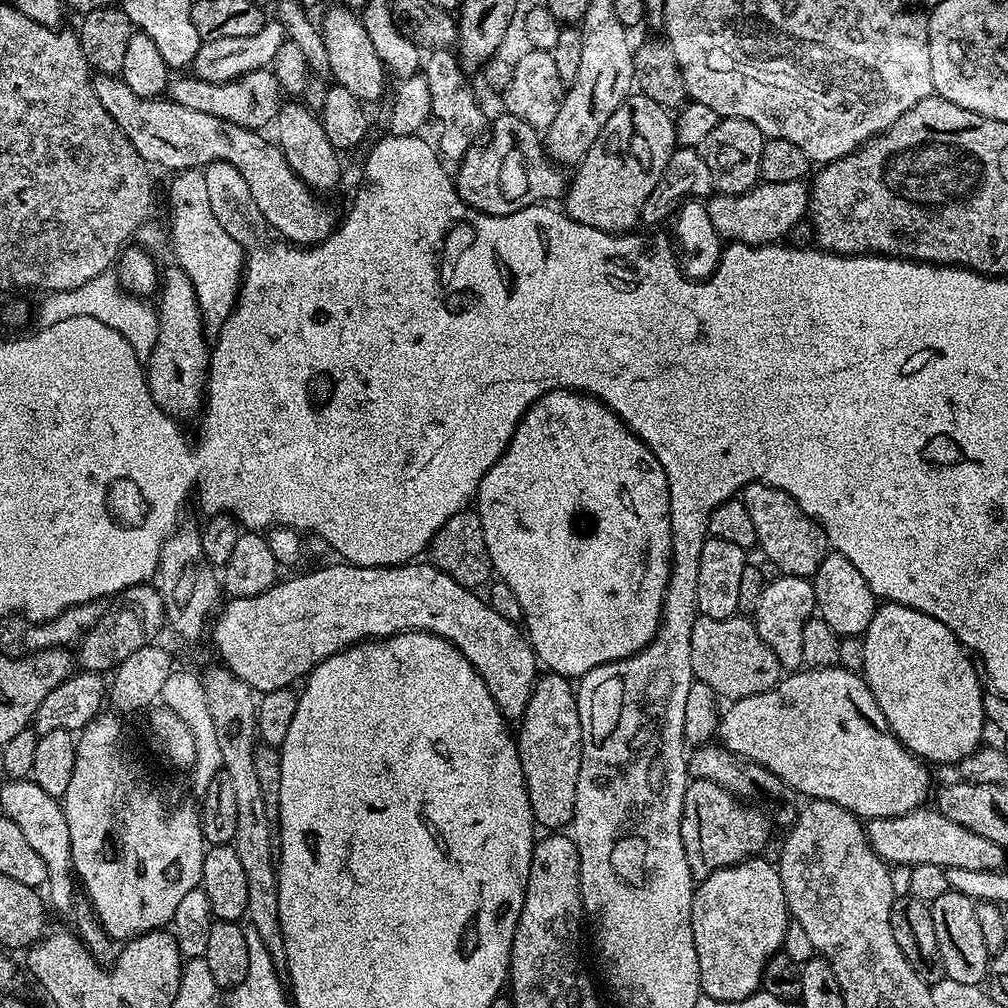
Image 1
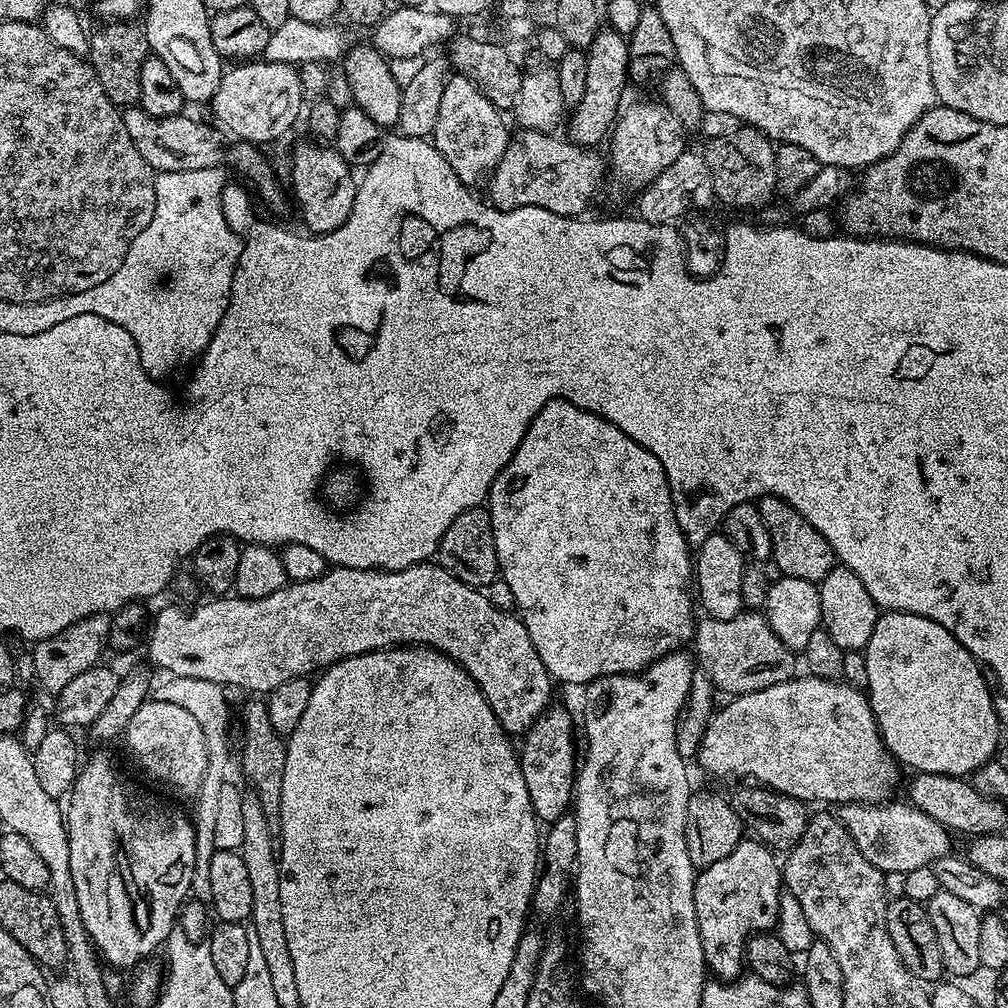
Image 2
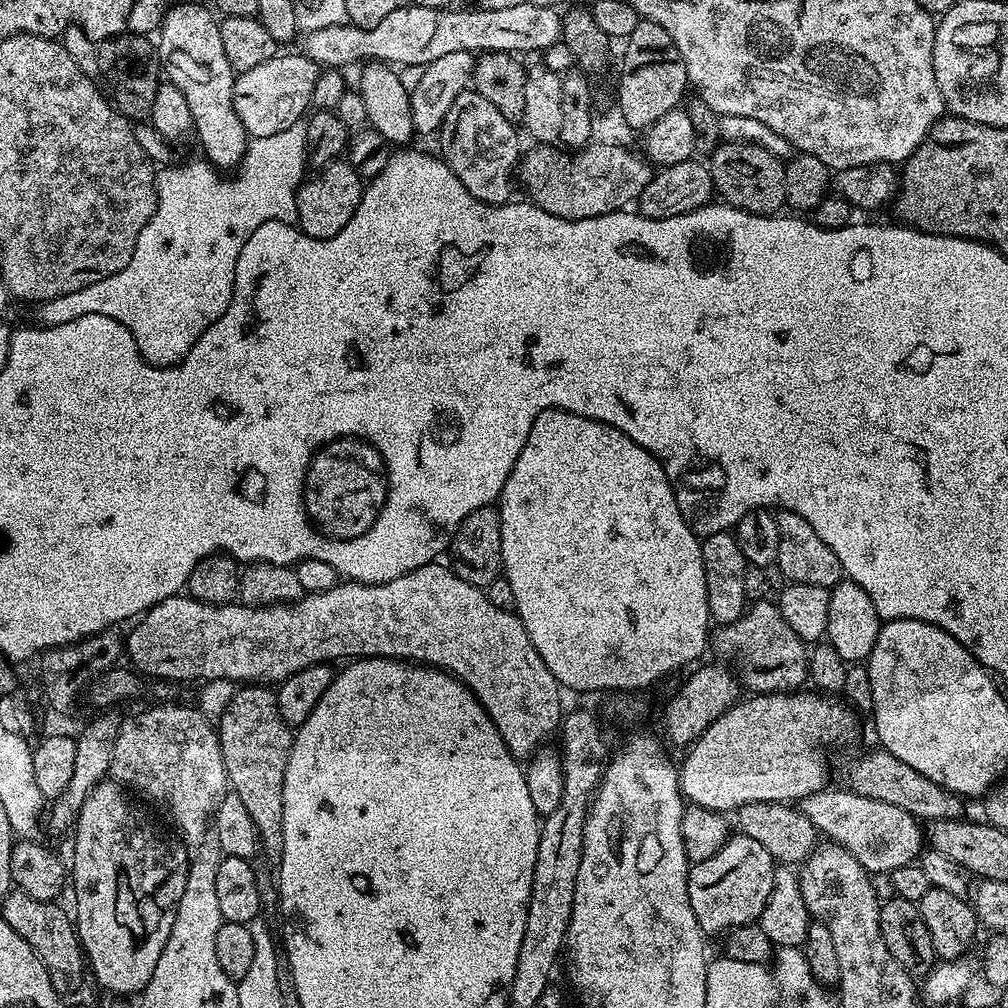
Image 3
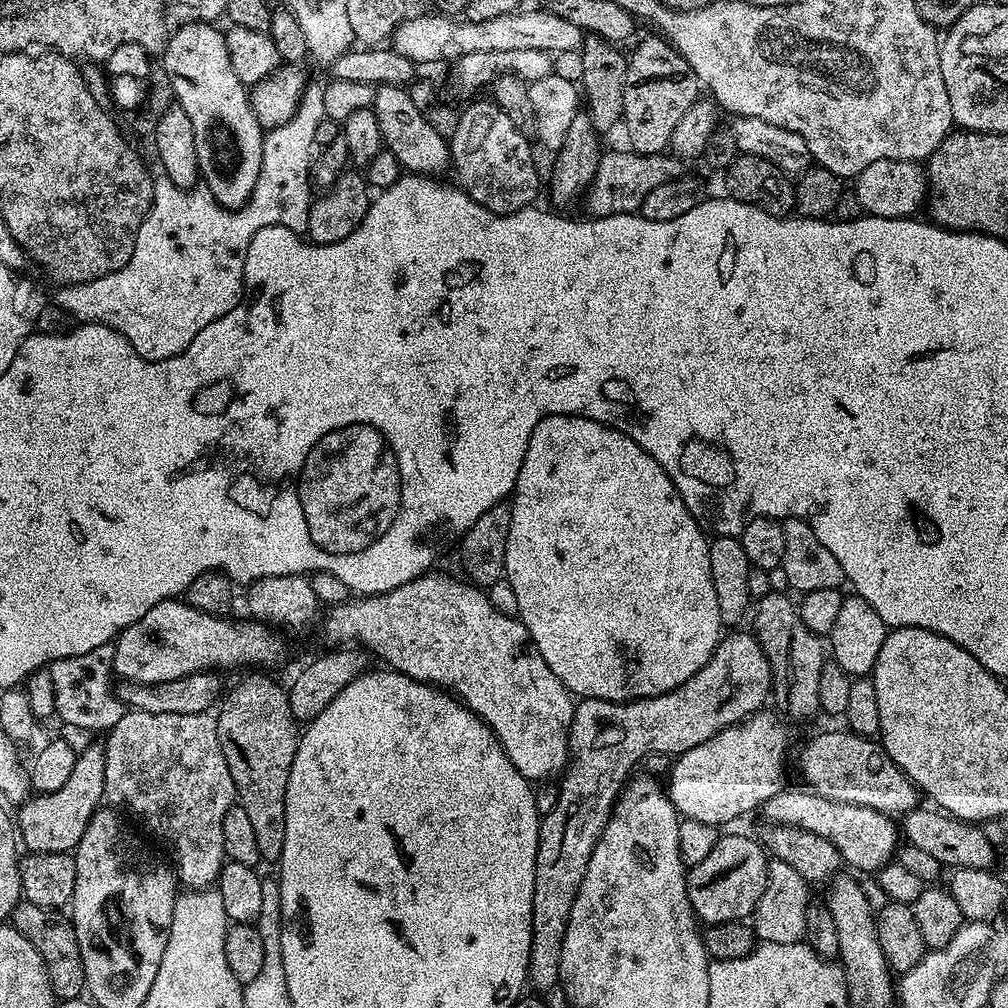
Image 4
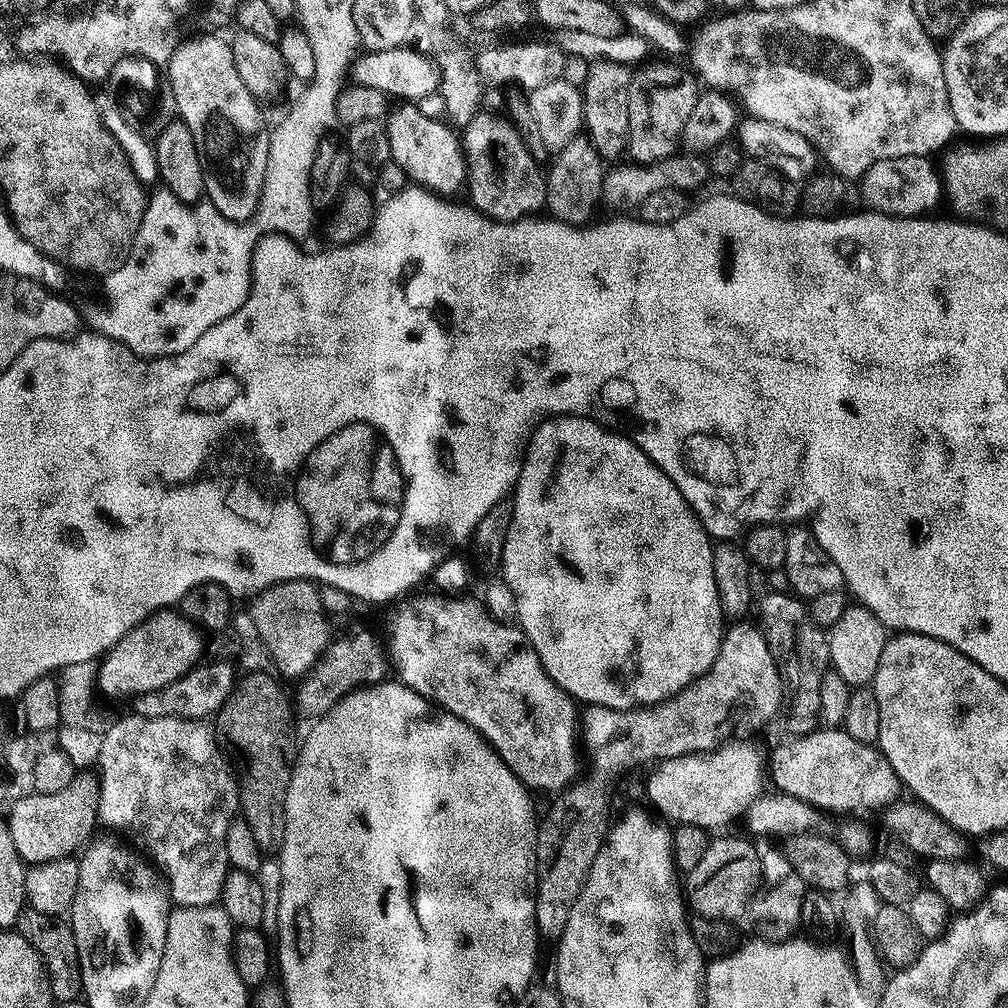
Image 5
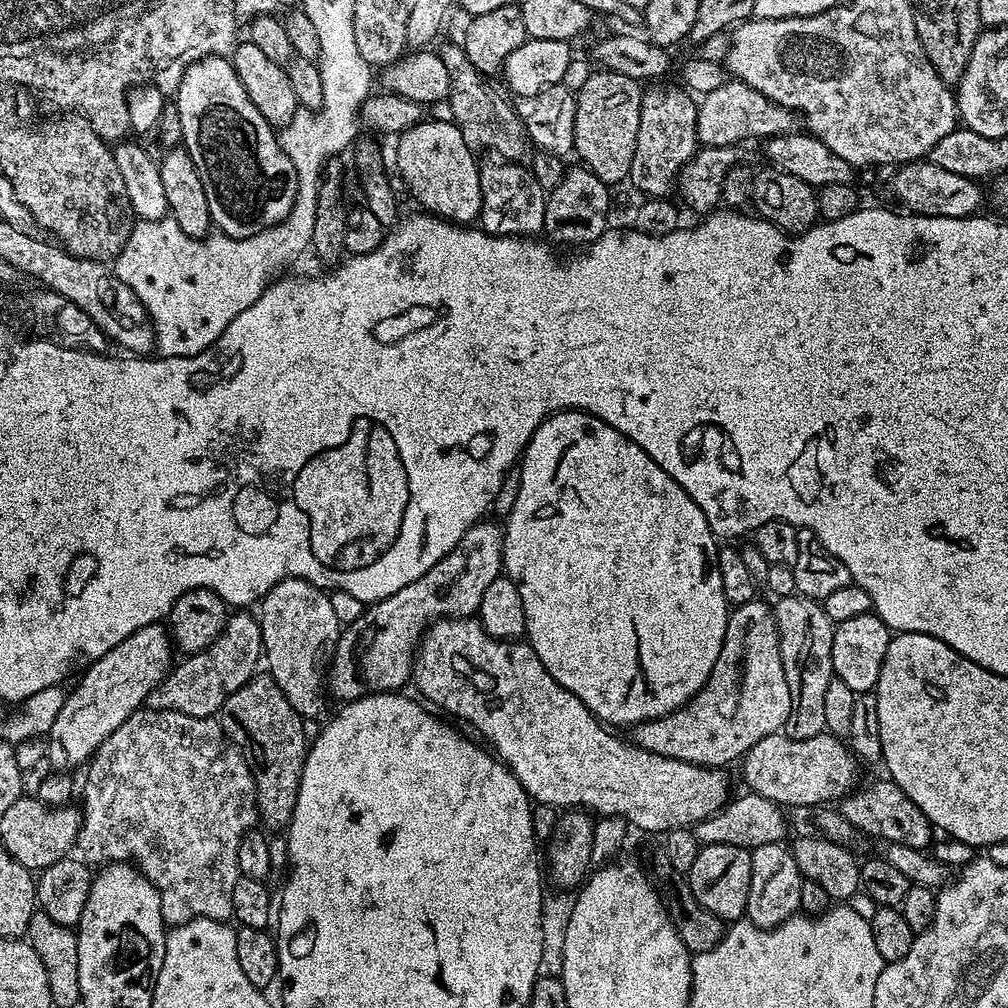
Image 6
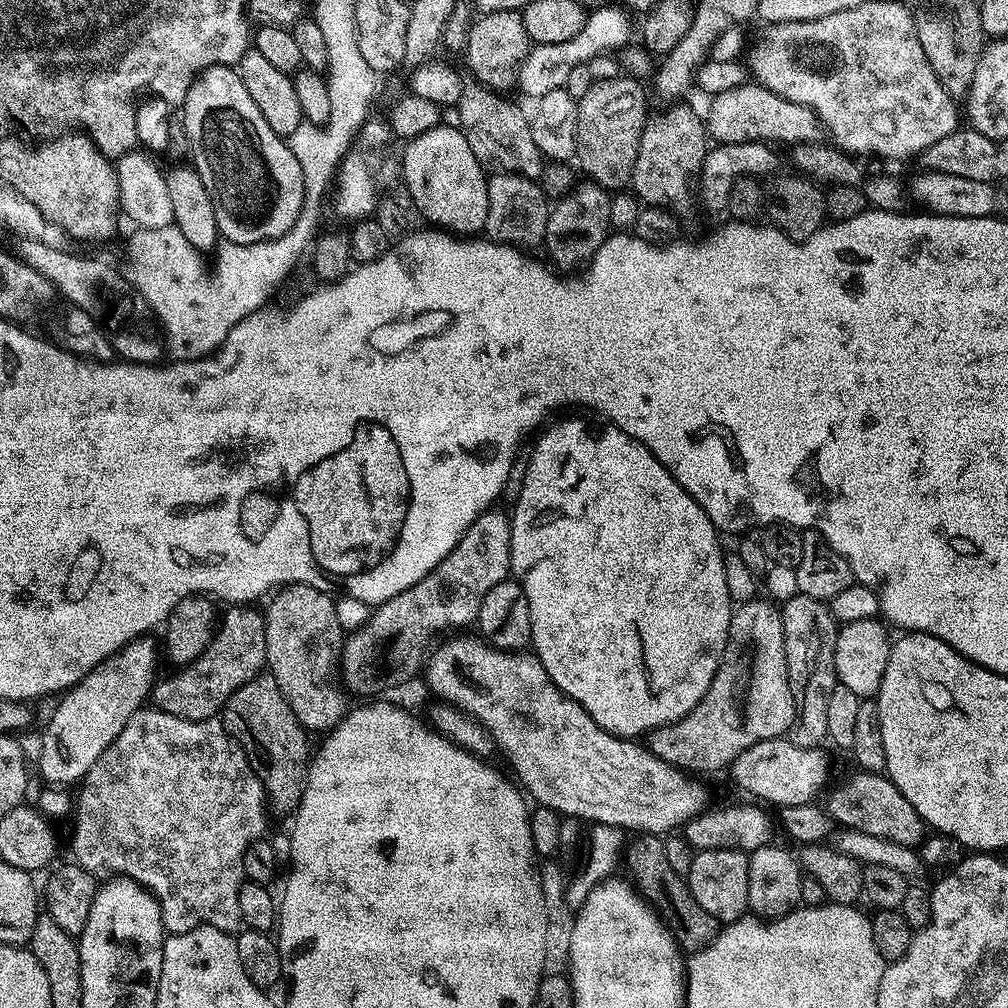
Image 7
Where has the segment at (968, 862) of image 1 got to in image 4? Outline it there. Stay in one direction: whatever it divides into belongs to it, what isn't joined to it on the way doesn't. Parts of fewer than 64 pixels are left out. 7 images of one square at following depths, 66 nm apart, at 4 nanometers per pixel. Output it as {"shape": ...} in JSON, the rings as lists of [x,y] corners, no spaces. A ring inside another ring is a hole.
{"shape":[[[785,787],[774,798],[762,805],[764,820],[769,824],[785,824],[802,830],[810,830],[810,834],[818,834],[818,838],[826,838],[838,850],[841,861],[852,868],[861,868],[866,874],[875,873],[895,857],[898,847],[898,824],[887,812],[879,812],[870,806],[854,806],[846,802],[834,802],[830,798],[822,798],[816,792],[803,787]]]}

